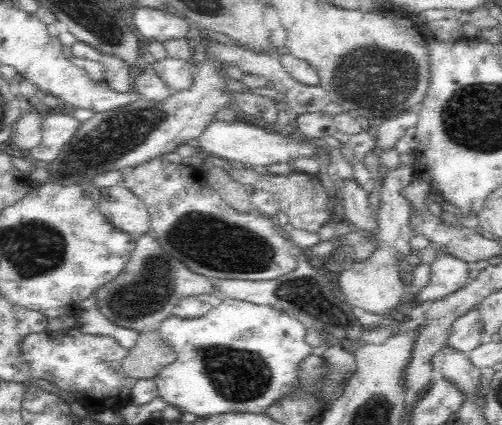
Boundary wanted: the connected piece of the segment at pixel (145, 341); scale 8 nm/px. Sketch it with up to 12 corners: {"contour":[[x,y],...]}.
{"contour":[[157,330],[141,333],[122,361],[128,379],[155,379],[174,362]]}

